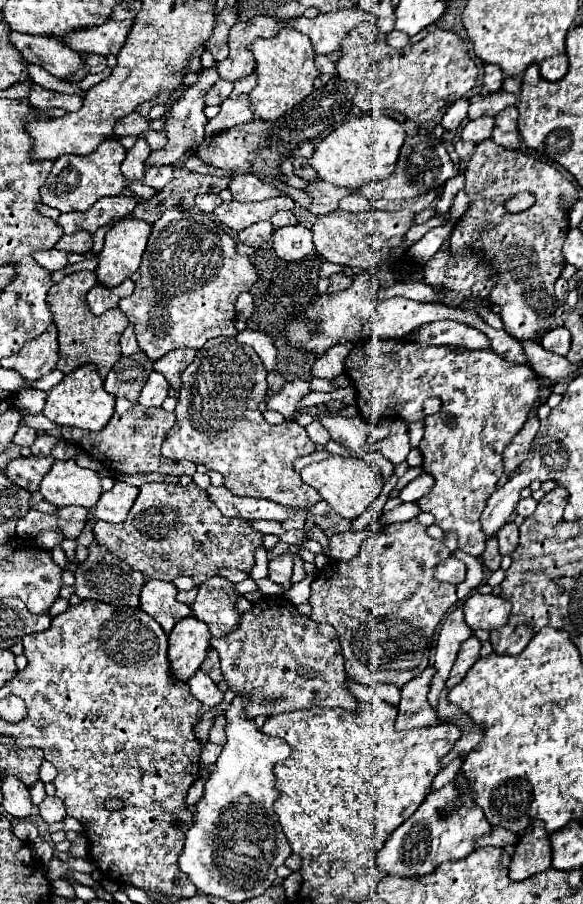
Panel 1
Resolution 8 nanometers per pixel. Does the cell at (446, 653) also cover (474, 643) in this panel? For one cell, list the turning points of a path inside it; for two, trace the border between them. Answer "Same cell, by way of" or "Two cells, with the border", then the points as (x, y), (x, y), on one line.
Two cells, with the border (445, 686), (452, 666), (456, 661), (461, 643), (473, 635)

